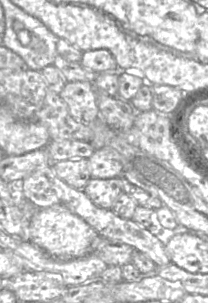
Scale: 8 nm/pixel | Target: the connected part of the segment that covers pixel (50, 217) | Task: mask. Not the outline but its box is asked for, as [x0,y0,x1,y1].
[27,205,97,260]

